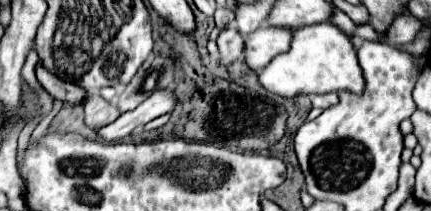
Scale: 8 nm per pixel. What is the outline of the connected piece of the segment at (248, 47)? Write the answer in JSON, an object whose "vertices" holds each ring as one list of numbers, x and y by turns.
{"vertices":[[258,28,258,32,252,32,244,40,244,52,246,52,246,66,254,72,262,70,274,56,286,52,290,48,292,30,288,28]]}

